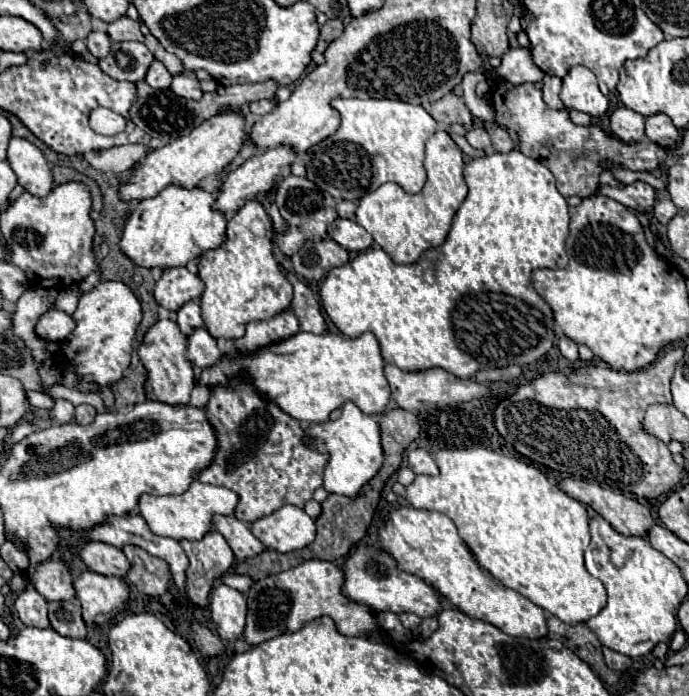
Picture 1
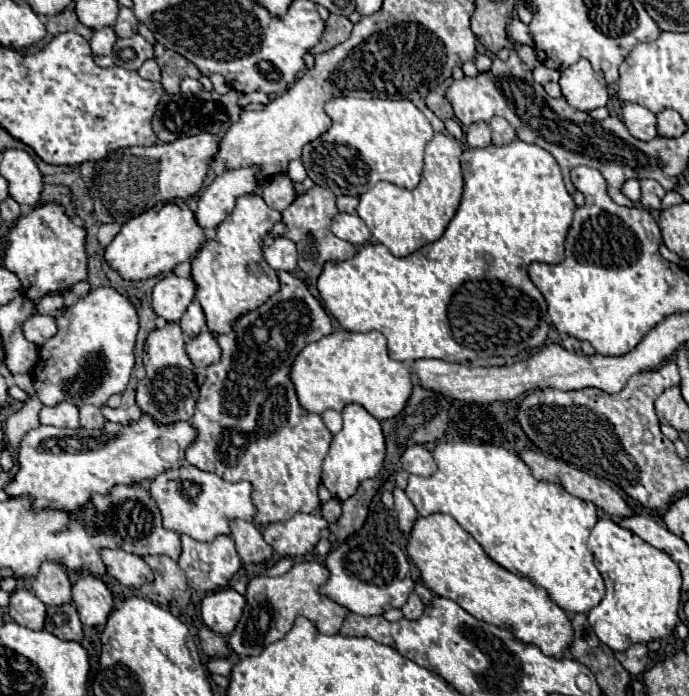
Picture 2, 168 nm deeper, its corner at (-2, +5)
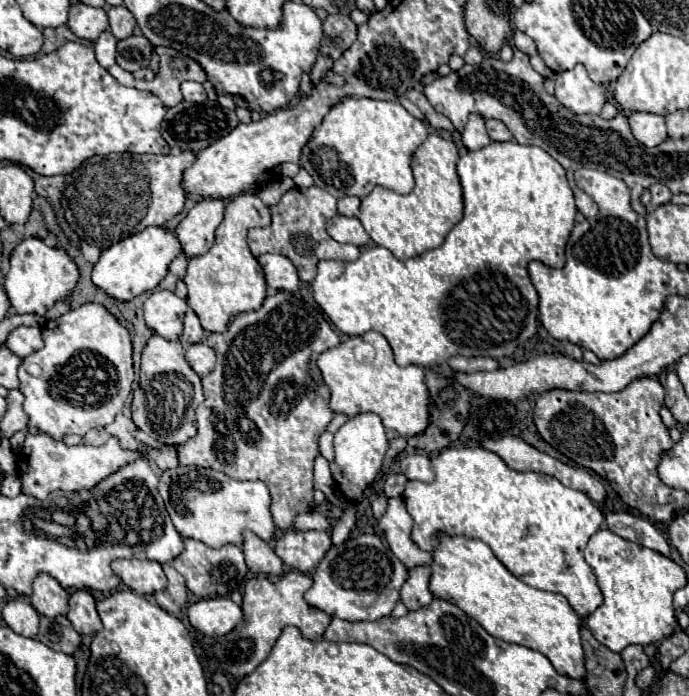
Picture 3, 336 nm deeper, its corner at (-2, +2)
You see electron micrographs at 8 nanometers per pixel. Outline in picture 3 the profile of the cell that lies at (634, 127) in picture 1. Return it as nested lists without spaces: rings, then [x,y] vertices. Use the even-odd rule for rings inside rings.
[[[632,113],[628,117],[630,127],[634,137],[644,143],[646,147],[656,147],[660,145],[668,135],[666,135],[666,123],[662,115],[652,115],[652,113]]]

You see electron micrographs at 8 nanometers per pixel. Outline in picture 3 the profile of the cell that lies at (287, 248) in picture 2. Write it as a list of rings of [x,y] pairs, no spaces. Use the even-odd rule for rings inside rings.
[[[260,255],[258,263],[264,269],[266,285],[270,291],[286,291],[286,293],[298,291],[300,279],[298,279],[296,267],[286,257],[282,257],[282,255]]]

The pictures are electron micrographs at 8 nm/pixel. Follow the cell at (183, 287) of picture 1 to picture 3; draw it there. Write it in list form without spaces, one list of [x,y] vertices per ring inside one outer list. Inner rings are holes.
[[[154,291],[144,301],[146,325],[156,335],[168,341],[176,341],[182,333],[182,319],[186,307],[186,301],[176,297],[172,291]]]

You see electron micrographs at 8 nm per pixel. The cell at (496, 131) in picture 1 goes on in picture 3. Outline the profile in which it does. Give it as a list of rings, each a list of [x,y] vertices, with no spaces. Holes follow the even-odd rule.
[[[486,119],[486,129],[488,129],[488,135],[492,141],[510,141],[512,139],[510,129],[498,119]]]

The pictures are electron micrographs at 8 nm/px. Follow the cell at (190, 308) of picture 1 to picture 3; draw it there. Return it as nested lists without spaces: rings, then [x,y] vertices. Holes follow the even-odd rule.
[[[188,307],[186,309],[186,317],[184,317],[184,341],[188,343],[200,343],[204,337],[204,329],[200,325],[200,319],[196,317],[196,313]]]

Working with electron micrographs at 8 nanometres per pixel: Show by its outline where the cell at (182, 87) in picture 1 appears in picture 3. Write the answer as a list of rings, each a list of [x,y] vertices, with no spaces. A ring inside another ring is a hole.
[[[184,81],[181,84],[183,99],[190,103],[202,103],[206,99],[206,89],[202,84],[194,81]]]

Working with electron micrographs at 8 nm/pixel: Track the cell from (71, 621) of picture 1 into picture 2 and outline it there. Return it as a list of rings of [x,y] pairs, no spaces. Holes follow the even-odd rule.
[[[60,604],[60,606],[48,606],[46,610],[46,624],[44,630],[52,632],[54,636],[62,640],[76,640],[80,642],[84,638],[82,634],[82,622],[78,616],[76,606],[70,604]]]

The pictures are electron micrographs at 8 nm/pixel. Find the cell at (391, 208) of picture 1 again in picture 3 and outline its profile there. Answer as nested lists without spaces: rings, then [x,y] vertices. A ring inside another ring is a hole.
[[[430,133],[412,155],[414,189],[408,195],[394,195],[386,187],[376,187],[360,205],[360,223],[366,233],[380,245],[390,249],[398,259],[410,259],[436,249],[444,243],[450,229],[462,219],[462,185],[456,173],[458,149],[452,141]]]

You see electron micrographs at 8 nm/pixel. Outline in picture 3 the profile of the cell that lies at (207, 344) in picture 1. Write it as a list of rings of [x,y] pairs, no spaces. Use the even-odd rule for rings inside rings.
[[[196,343],[196,345],[190,345],[190,349],[186,351],[186,361],[190,363],[190,367],[200,377],[204,377],[204,375],[208,375],[214,369],[216,355],[206,343]]]

